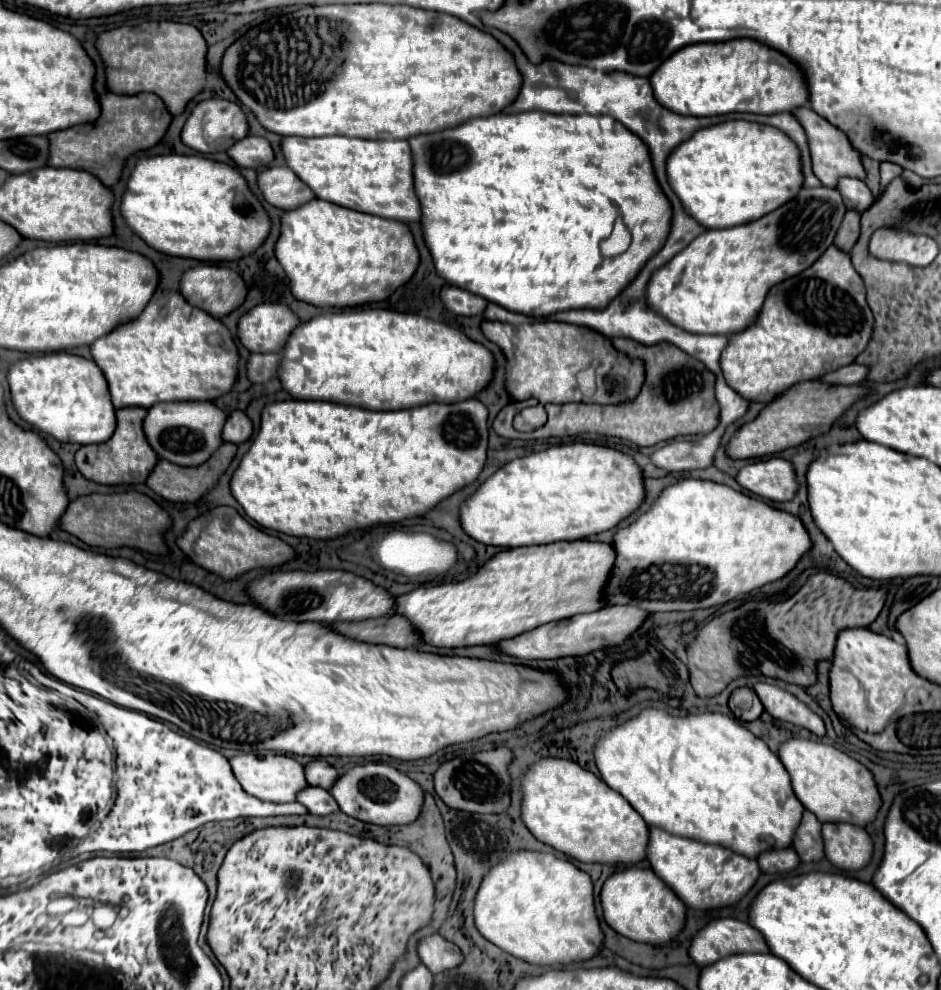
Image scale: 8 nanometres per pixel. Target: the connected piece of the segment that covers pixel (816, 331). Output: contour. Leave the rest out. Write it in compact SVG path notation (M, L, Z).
M831 244L823 252L823 256L815 260L815 264L811 264L807 270L775 284L769 290L755 322L741 332L729 334L729 342L721 354L719 364L725 382L737 394L741 394L749 402L753 400L765 404L771 398L775 398L775 394L783 392L785 388L801 380L813 380L841 366L851 364L855 356L865 350L871 338L871 330L873 330L873 314L865 302L863 280L855 272L849 254L841 252L835 244Z

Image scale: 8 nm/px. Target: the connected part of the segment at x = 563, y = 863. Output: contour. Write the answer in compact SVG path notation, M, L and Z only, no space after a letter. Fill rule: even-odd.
M517 850L517 854L507 854L503 862L491 864L475 894L473 916L475 916L477 930L489 942L499 946L507 954L513 954L537 966L571 964L571 962L587 960L595 952L599 952L603 940L599 920L595 916L593 884L589 874L579 870L571 860L555 856L551 852Z

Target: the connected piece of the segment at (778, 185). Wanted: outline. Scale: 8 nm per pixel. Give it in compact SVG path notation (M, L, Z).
M747 120L697 130L667 156L665 172L683 210L703 228L731 228L755 220L795 198L803 182L797 146L781 130Z

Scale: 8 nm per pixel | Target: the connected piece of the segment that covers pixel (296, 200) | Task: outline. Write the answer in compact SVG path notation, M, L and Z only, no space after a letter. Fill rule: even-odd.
M287 166L261 170L257 176L257 186L265 202L281 210L293 210L295 206L315 198L315 194Z

